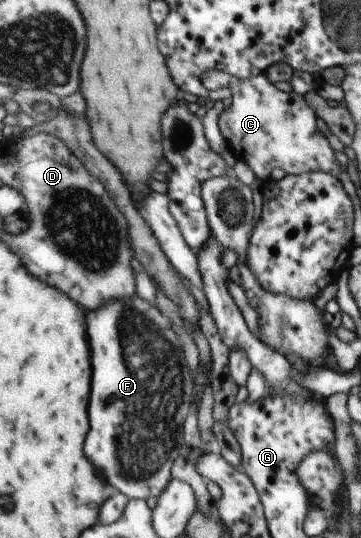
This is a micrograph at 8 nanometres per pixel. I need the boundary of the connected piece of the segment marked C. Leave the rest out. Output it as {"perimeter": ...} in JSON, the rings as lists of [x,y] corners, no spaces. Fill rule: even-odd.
{"perimeter":[[[264,73],[246,80],[233,76],[231,82],[232,103],[220,113],[217,125],[225,142],[240,150],[257,178],[270,179],[274,168],[282,169],[287,175],[326,172],[338,178],[342,173],[340,164],[330,142],[316,127],[318,116],[304,96],[280,91]]]}

